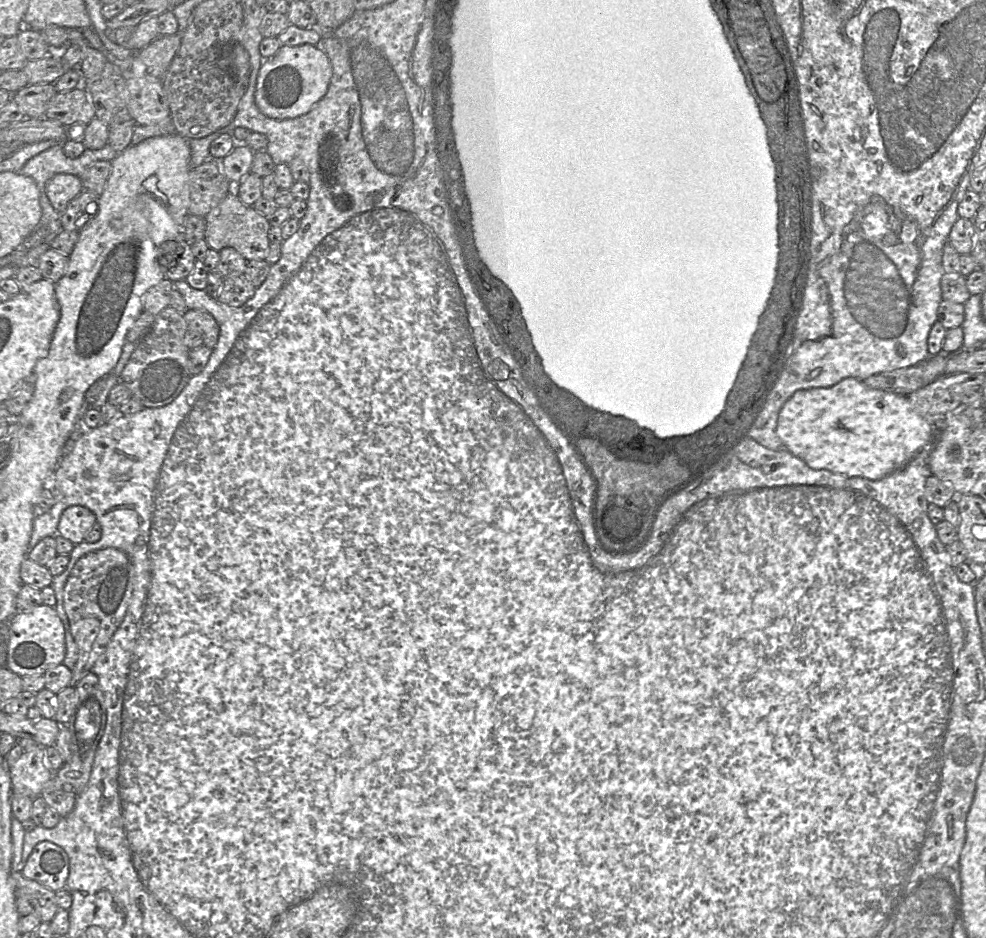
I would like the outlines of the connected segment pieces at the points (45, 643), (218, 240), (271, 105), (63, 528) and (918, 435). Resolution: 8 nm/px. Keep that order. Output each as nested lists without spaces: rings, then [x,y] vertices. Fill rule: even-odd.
[[[41,604],[34,608],[19,610],[7,624],[6,667],[24,677],[44,675],[45,671],[61,663],[66,654],[65,628],[56,607]]]
[[[236,189],[229,193],[204,219],[206,222],[204,239],[211,249],[221,251],[232,247],[247,261],[267,258],[270,246],[268,231],[271,226],[269,221],[253,206],[244,204],[236,194]]]
[[[282,45],[272,57],[262,63],[256,82],[255,103],[259,110],[275,120],[294,119],[308,113],[326,94],[332,78],[332,65],[318,46]]]
[[[70,506],[61,515],[58,534],[77,545],[85,541],[86,534],[96,521],[96,515],[86,506]]]
[[[849,377],[830,387],[796,391],[785,402],[778,416],[776,434],[784,448],[812,469],[825,469],[870,480],[878,480],[892,473],[921,450],[930,452],[936,427],[914,409],[907,395],[873,389],[862,381]]]

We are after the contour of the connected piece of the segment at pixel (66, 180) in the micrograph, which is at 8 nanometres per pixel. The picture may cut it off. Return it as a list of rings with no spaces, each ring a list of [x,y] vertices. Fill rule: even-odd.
[[[56,174],[46,183],[47,196],[59,213],[63,213],[68,204],[83,190],[80,177],[72,174]]]

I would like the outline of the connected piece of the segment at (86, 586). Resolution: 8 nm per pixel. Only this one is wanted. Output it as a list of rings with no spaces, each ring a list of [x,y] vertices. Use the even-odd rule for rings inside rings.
[[[104,548],[82,556],[71,571],[64,589],[64,608],[72,636],[78,647],[78,660],[70,685],[92,671],[126,614],[134,585],[134,568],[129,556],[117,548]]]

